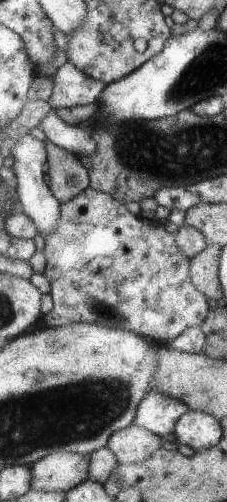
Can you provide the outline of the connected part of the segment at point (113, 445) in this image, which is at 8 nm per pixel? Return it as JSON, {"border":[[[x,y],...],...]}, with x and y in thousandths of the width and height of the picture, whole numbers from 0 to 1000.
{"border":[[[586,841],[502,863],[471,888],[507,902],[524,924],[608,924],[656,914],[709,886],[705,867]]]}

